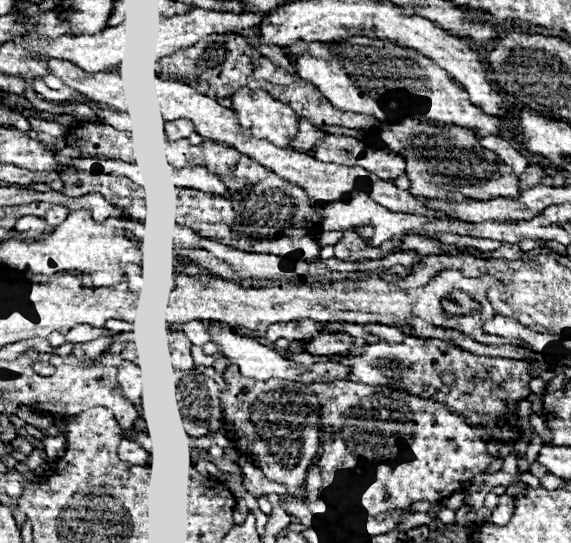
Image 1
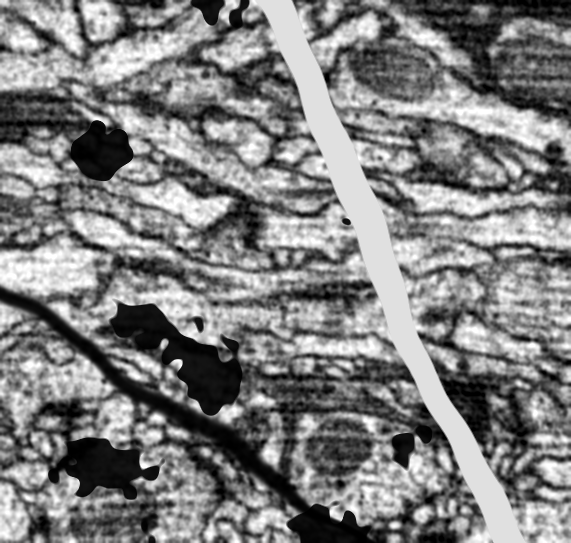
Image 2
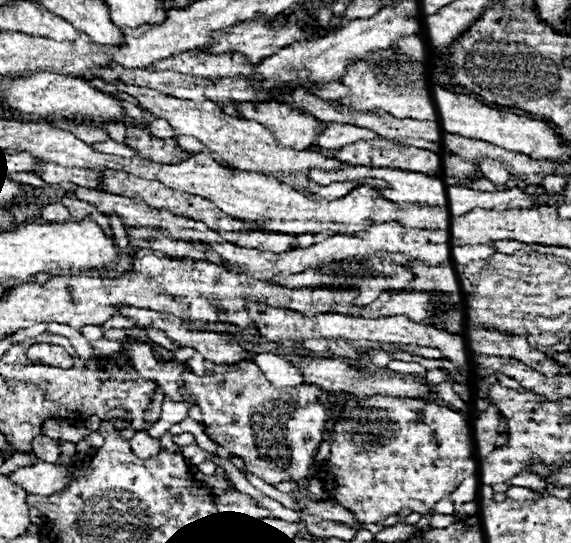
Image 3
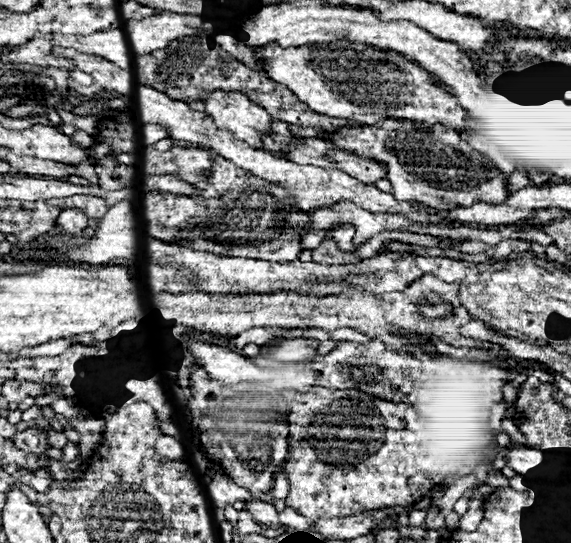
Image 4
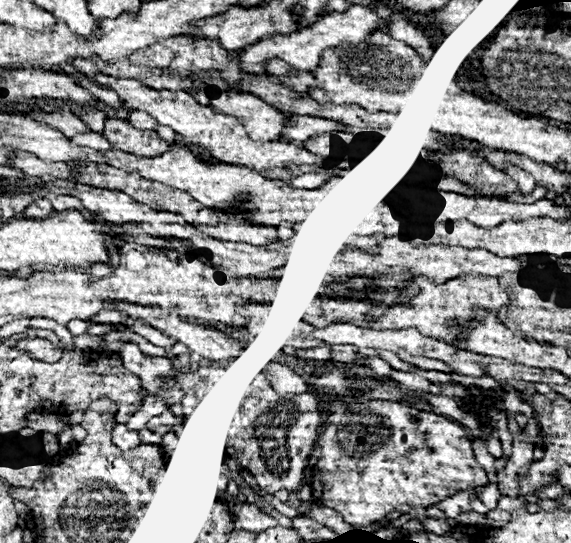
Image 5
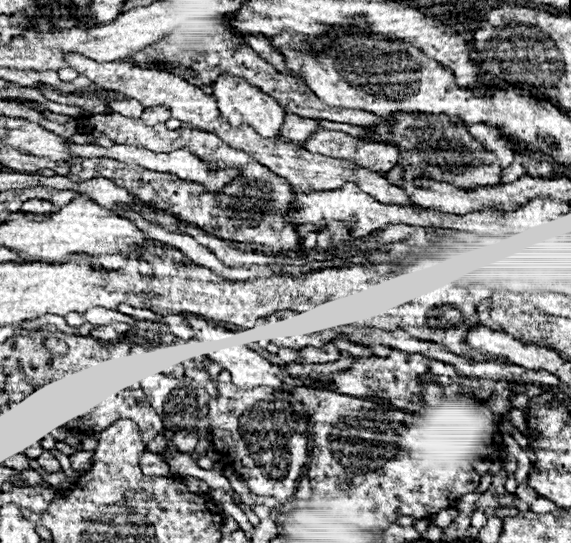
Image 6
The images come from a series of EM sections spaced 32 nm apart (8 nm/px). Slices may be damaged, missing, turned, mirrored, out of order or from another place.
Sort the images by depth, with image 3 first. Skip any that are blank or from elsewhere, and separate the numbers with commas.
3, 5, 2, 6, 1, 4

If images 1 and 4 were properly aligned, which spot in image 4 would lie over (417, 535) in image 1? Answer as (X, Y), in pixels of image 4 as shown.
(386, 539)

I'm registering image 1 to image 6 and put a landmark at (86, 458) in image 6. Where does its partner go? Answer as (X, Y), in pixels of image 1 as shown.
(60, 443)

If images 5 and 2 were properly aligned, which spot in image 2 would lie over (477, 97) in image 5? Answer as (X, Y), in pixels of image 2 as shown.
(474, 86)

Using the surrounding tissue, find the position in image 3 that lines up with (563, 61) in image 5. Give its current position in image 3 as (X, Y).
(540, 55)

